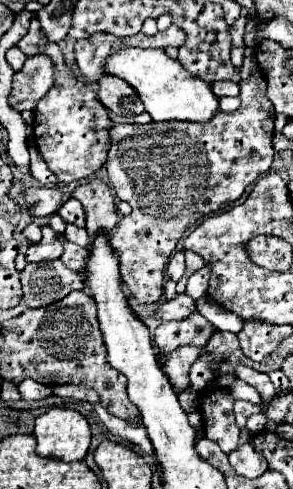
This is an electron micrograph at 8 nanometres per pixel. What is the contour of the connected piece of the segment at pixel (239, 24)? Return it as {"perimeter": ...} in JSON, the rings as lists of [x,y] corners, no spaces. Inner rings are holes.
{"perimeter":[[[241,16],[233,26],[231,26],[231,38],[233,38],[233,46],[243,46],[245,48],[245,42],[243,42],[243,30],[245,30],[245,22],[247,18]]]}

